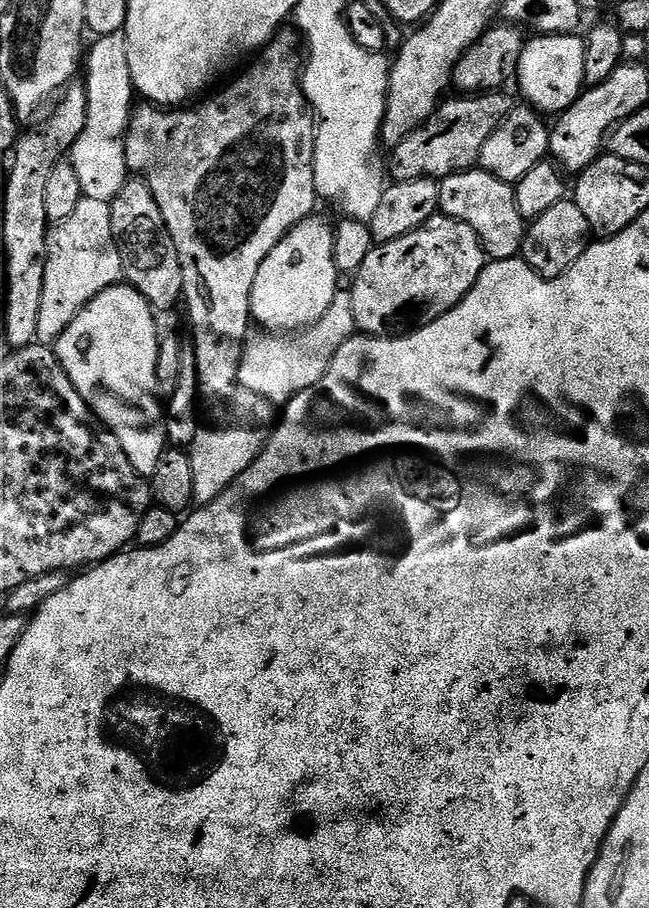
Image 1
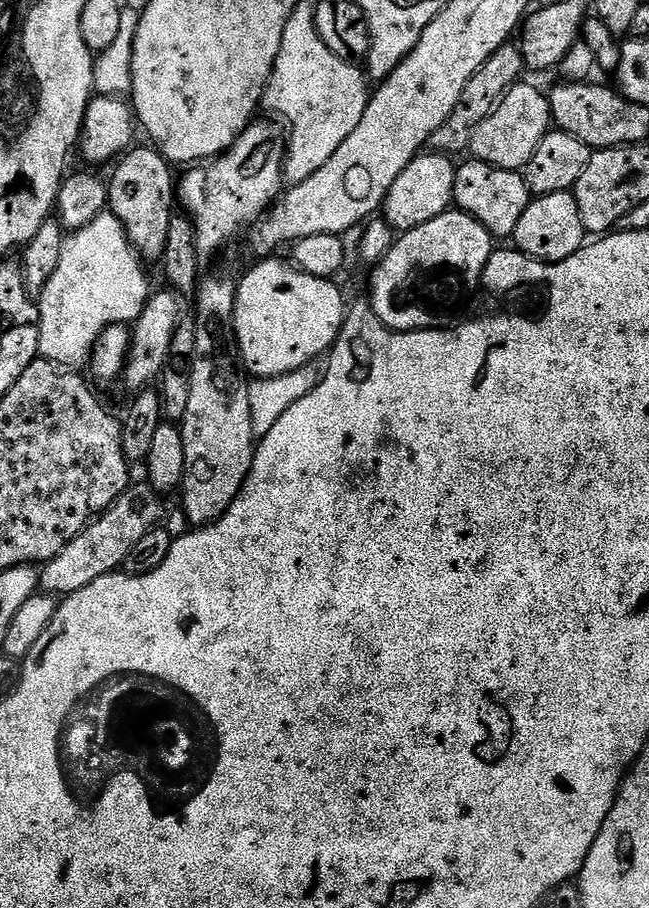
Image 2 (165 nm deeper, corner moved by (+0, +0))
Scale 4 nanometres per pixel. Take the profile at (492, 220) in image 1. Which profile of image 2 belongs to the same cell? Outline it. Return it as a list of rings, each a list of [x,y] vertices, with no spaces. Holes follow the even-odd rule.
[[[469,159],[468,164],[460,164],[454,178],[454,194],[452,195],[455,207],[459,211],[470,214],[494,238],[511,238],[522,214],[526,214],[526,206],[534,199],[529,192],[523,175],[520,172],[507,172],[481,160]]]

